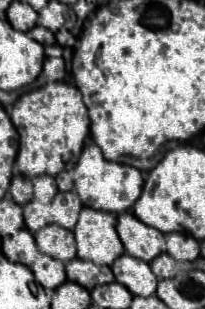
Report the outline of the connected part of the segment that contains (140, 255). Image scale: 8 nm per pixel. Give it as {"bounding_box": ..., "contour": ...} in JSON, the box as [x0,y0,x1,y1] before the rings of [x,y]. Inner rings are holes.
{"bounding_box":[118,213,166,263],"contour":[[[132,213],[118,215],[118,235],[122,239],[124,251],[146,263],[166,249],[166,235],[154,227],[146,227],[146,223]]]}

